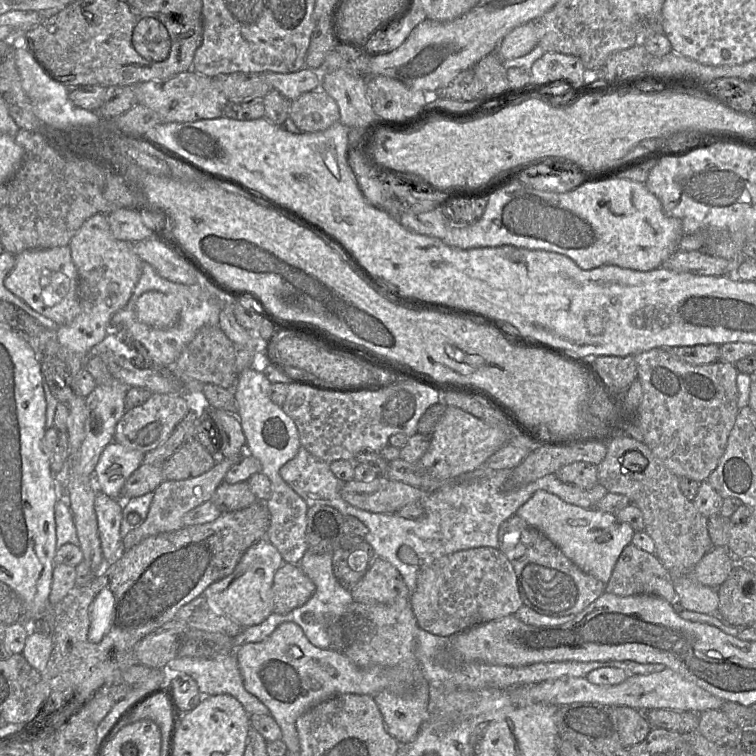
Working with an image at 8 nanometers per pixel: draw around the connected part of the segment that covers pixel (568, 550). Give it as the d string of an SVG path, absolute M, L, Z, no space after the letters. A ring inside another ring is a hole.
M544 490L536 491L518 510L517 515L539 530L576 566L607 584L623 549L632 543L636 532L614 514L596 508L581 508L564 502Z

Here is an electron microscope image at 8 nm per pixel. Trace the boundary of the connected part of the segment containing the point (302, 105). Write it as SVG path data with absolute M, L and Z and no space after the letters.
M316 89L290 102L289 118L304 133L320 132L340 121L339 107L324 90Z

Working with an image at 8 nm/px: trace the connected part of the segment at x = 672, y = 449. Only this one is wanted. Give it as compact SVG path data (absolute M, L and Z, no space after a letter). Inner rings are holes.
M653 348L651 350L638 353L633 357L637 365L638 374L636 380L641 385L642 399L641 403L637 407L637 411L632 417L630 427L638 427L643 435L643 443L646 444L653 455L677 477L686 477L695 480L698 483L708 480L708 477L716 469L720 458L725 452L729 434L735 424L737 415L740 410L738 407L739 391L737 386L737 375L739 371L736 369L735 365L723 361L717 361L706 365L692 365L676 359L664 348Z

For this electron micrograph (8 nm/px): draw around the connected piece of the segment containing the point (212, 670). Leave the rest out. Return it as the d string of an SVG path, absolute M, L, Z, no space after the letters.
M234 653L222 654L213 658L181 657L170 660L166 667L175 672L191 676L197 683L203 696L228 694L237 699L248 715L270 715L269 709L256 696L249 693L243 683L241 672Z

